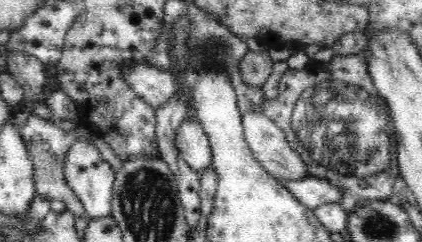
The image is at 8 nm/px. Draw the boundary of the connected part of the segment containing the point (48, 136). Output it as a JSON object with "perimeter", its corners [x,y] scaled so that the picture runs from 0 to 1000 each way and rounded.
{"perimeter":[[[73,471],[62,496],[59,521],[50,541],[50,566],[64,599],[69,645],[78,657],[81,686],[81,748],[85,760],[83,798],[88,810],[111,822],[116,831],[137,826],[149,831],[159,860],[156,872],[168,876],[178,897],[201,893],[201,868],[192,835],[182,822],[182,806],[173,781],[159,760],[154,744],[154,645],[159,620],[168,612],[168,595],[182,574],[223,587],[227,574],[211,554],[209,517],[197,504],[194,525],[185,517],[173,541],[142,529],[123,500],[102,492],[88,471]]]}

